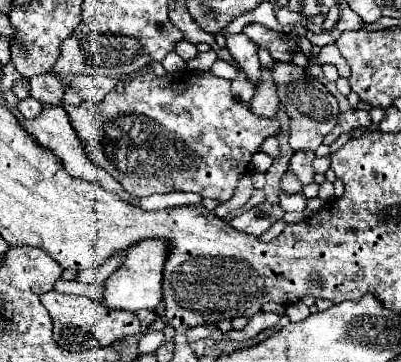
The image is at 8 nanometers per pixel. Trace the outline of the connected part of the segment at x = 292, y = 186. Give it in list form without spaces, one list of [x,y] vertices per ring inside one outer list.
[[[286,170],[281,179],[281,192],[285,192],[285,194],[297,194],[297,192],[301,192],[300,181],[297,177],[291,173],[289,170]]]

